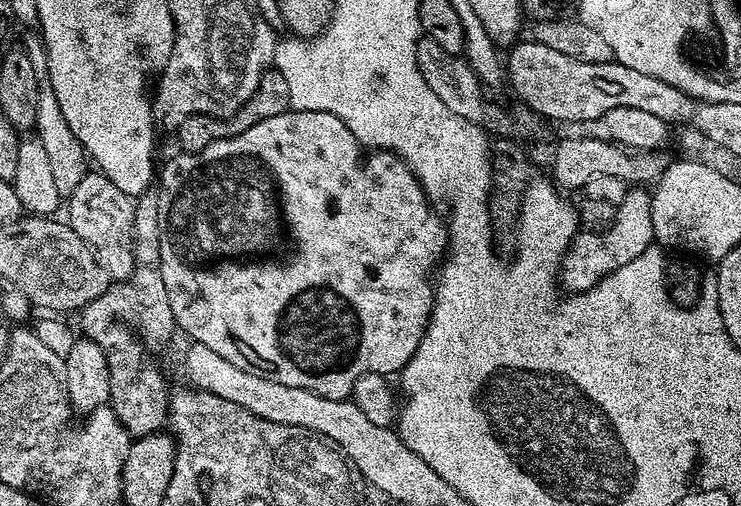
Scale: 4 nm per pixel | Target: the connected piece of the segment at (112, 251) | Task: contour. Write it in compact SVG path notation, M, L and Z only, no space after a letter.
M88 170L78 186L66 200L66 210L68 206L68 216L66 215L66 223L78 234L78 238L82 238L92 251L96 253L96 257L100 260L100 264L115 281L126 280L131 276L135 265L132 255L132 227L134 226L134 210L136 205L133 197L127 196L122 190L118 190L118 186L114 186L114 182L110 182L110 178L99 170Z

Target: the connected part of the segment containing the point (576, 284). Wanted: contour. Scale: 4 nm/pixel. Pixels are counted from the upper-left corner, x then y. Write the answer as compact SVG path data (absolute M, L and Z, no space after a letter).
M629 187L622 202L615 205L615 210L616 216L613 218L612 225L605 232L580 230L572 239L572 244L566 250L560 263L558 277L565 293L587 291L603 277L626 266L626 262L632 262L634 258L638 258L638 254L642 254L642 250L653 247L656 235L654 234L654 218L652 217L652 194L647 187Z

